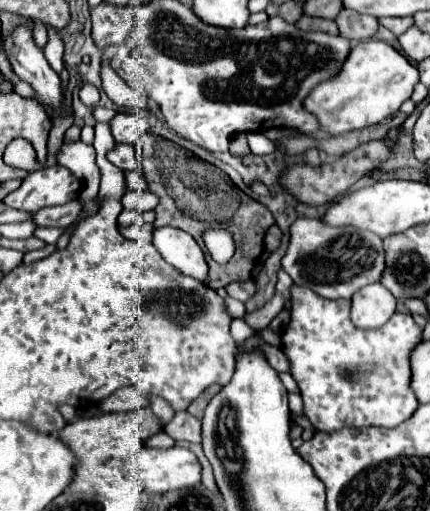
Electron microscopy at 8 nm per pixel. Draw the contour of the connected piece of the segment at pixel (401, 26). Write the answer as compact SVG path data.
M403 17L403 19L381 19L379 21L383 27L387 27L395 37L403 35L411 25L413 25L413 17Z

